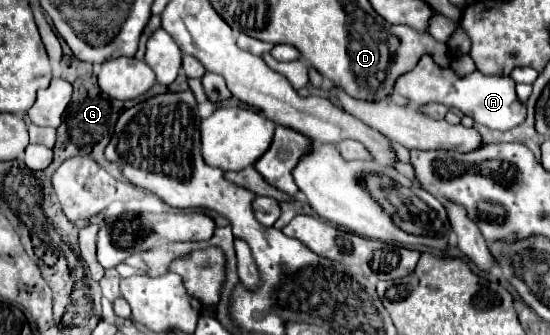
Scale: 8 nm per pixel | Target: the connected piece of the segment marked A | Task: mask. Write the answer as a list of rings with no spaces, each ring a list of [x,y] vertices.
[[[422,55],[418,65],[396,81],[394,91],[416,105],[442,103],[446,107],[456,107],[464,115],[472,117],[476,123],[482,123],[482,125],[486,125],[490,129],[498,129],[498,131],[508,131],[526,119],[526,107],[518,101],[516,91],[514,91],[514,81],[510,77],[480,75],[480,71],[472,71],[466,77],[458,77],[452,71],[452,67],[436,65],[430,55]]]

